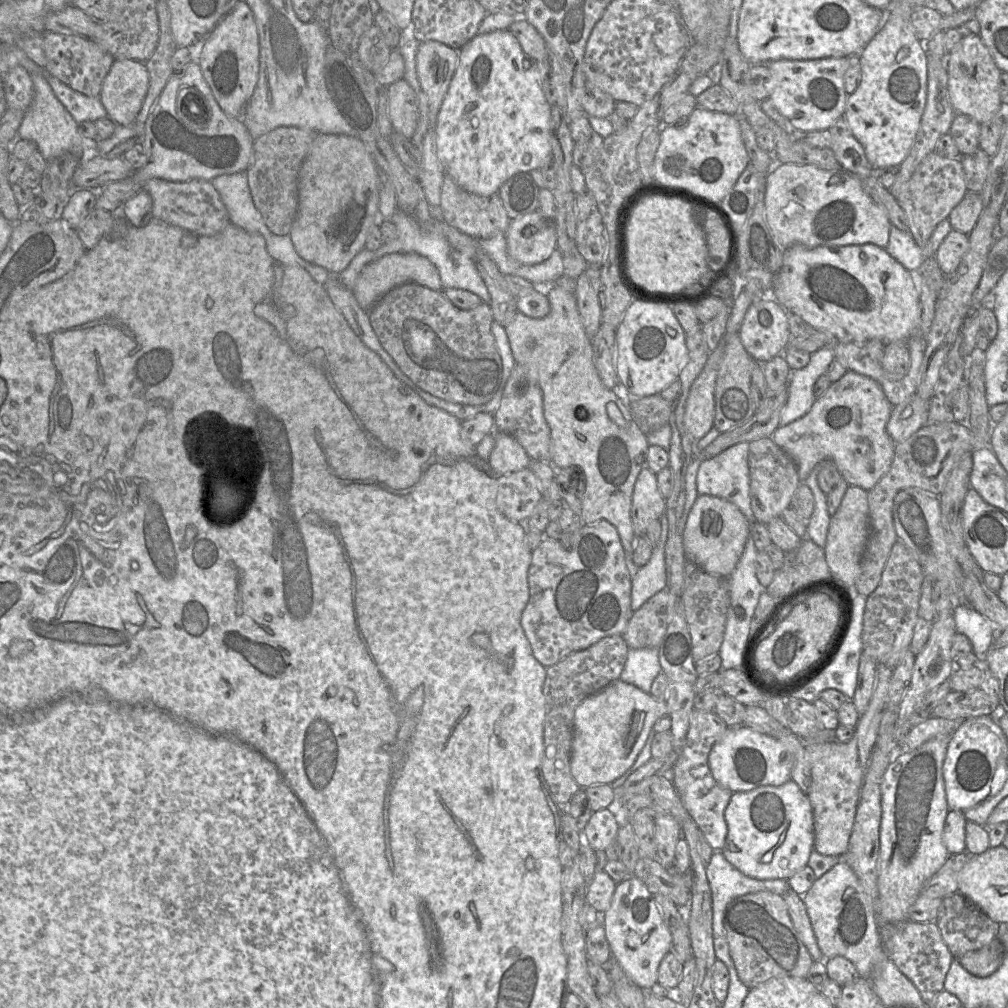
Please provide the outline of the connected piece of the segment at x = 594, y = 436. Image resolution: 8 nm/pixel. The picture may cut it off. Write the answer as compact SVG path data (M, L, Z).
M554 286L547 298L550 313L542 319L534 319L518 312L505 327L515 362L534 372L543 395L544 417L551 433L551 465L555 469L577 467L584 480L584 493L580 516L584 524L606 520L617 529L625 550L625 560L633 576L639 566L633 563L632 555L636 534L631 519L631 503L634 485L645 460L649 443L646 435L634 421L630 409L607 389L595 368L591 341L587 337L577 308L576 296L563 287Z

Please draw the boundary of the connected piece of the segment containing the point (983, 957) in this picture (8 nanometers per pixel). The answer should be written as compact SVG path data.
M995 938L980 949L967 952L958 960L969 973L984 978L993 974L1000 967L1005 955L1001 941Z

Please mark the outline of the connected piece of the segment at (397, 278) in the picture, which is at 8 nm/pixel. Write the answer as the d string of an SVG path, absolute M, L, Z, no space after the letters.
M393 253L365 266L356 280L353 293L360 307L370 311L387 292L408 282L443 290L439 272L429 259L416 253Z

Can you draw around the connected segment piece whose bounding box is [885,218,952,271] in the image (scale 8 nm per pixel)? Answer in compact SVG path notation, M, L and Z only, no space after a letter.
M947 219L940 222L933 231L927 245L919 247L908 231L901 231L891 226L886 251L908 271L918 271L928 258L935 258L935 253L942 241L952 230Z

